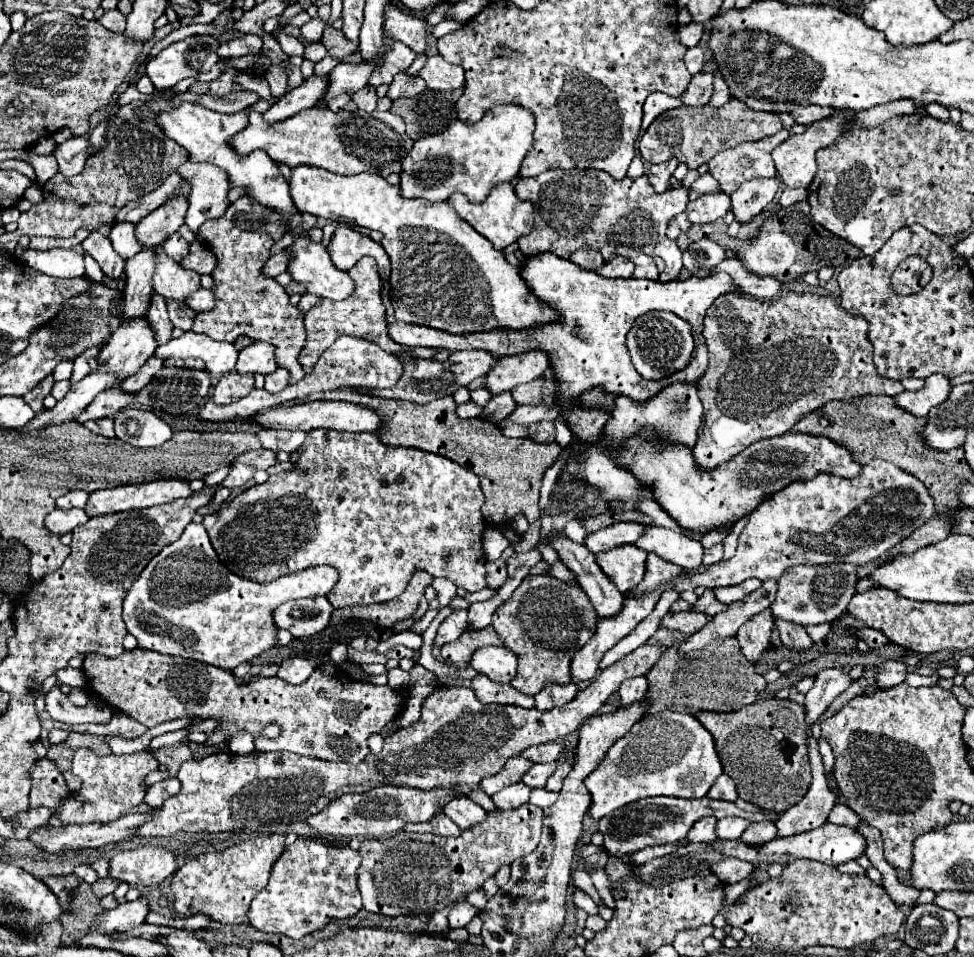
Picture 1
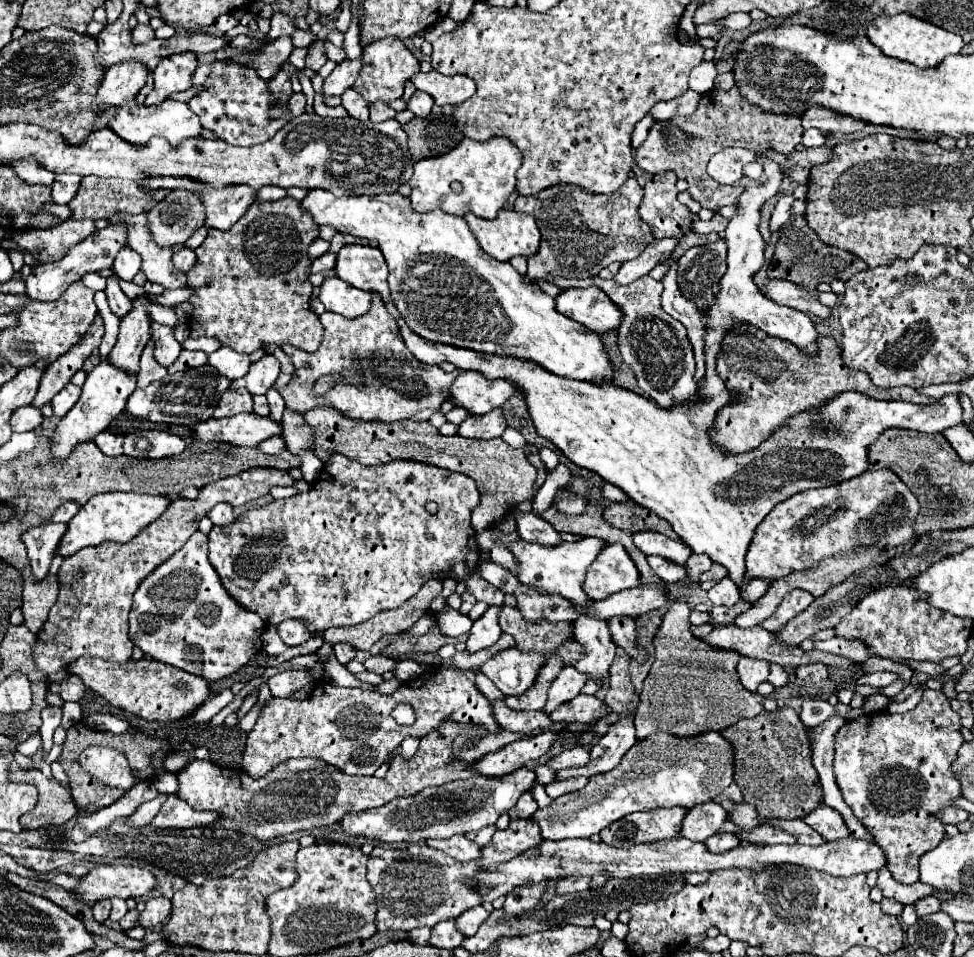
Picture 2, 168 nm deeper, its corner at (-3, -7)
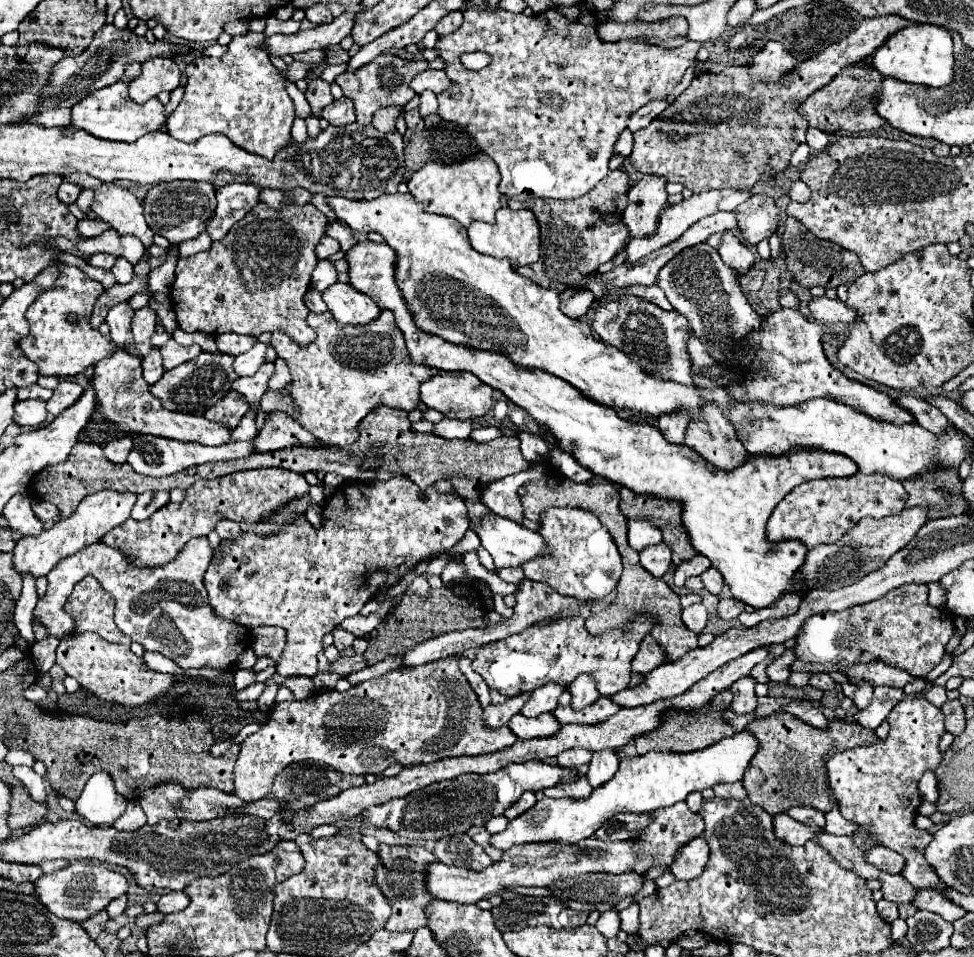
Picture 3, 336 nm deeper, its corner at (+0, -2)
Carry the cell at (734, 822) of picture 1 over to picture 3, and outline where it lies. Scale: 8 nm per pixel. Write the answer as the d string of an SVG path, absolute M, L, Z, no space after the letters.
M696 837L688 843L688 847L684 847L680 851L680 855L676 857L676 861L670 867L670 873L678 879L678 881L692 881L694 877L702 875L702 869L706 867L710 849L704 837Z

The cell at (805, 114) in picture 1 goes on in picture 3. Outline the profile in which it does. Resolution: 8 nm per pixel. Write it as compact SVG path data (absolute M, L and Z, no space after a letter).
M864 57L850 67L846 65L846 69L842 69L842 73L838 73L826 87L806 97L806 101L802 101L798 107L798 113L802 113L810 127L816 127L824 133L860 135L862 131L876 131L886 123L876 111L876 95L882 79L884 77L872 65L872 57Z

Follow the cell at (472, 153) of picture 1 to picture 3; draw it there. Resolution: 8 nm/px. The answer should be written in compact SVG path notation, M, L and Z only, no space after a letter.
M478 153L458 165L436 165L436 163L424 165L408 181L408 189L416 197L416 201L426 205L428 213L454 217L460 225L468 227L472 221L494 223L496 211L502 207L498 181L500 173L496 163L488 155Z

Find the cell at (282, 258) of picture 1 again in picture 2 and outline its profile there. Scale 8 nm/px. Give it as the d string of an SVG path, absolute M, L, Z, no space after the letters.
M317 238L311 242L309 246L309 258L319 258L321 254L325 254L329 250L329 242L325 242L323 238Z

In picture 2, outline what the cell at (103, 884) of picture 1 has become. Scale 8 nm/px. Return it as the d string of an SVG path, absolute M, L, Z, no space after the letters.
M101 900L93 904L93 916L97 918L97 922L105 922L109 918L111 912L111 900Z

